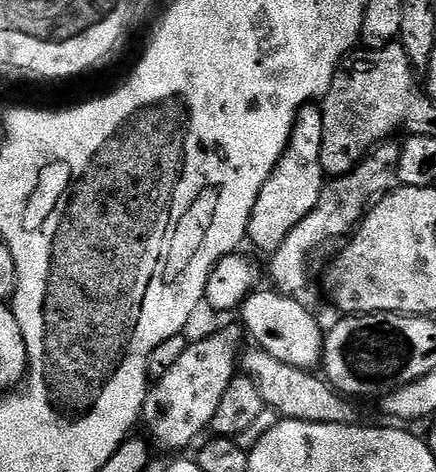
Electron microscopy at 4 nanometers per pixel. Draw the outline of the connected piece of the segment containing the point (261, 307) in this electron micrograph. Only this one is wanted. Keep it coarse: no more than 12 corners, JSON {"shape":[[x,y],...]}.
{"shape":[[255,289],[240,307],[253,345],[322,365],[324,326],[299,299]]}

